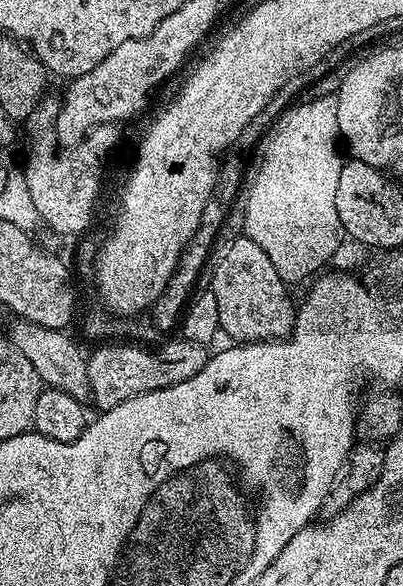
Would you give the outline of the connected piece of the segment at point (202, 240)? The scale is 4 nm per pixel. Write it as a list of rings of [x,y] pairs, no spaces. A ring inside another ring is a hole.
[[[227,167],[222,169],[218,185],[215,189],[215,195],[212,196],[210,202],[205,206],[201,222],[193,234],[191,243],[188,244],[187,249],[181,254],[179,265],[175,268],[173,278],[169,278],[165,290],[159,295],[157,302],[152,304],[149,309],[149,317],[151,316],[151,320],[155,323],[157,331],[167,332],[174,324],[176,327],[180,323],[181,313],[186,308],[187,301],[191,299],[193,293],[196,291],[197,285],[195,285],[195,279],[202,274],[203,263],[206,260],[208,263],[209,257],[216,247],[219,227],[222,226],[224,218],[227,217],[227,211],[231,209],[231,204],[235,201],[235,197],[240,195],[241,188],[239,188],[239,183],[242,180],[243,172],[241,169]]]

